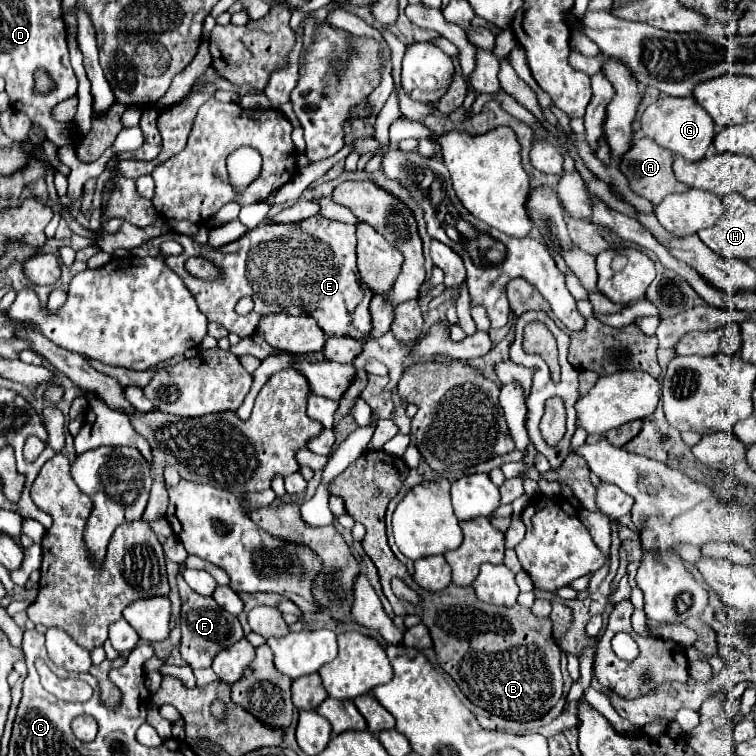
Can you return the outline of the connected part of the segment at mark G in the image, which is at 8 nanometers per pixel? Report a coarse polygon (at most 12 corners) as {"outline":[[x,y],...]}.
{"outline":[[692,97],[646,107],[646,137],[686,161],[714,139],[710,115]]}

